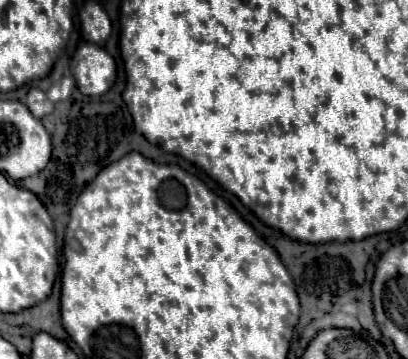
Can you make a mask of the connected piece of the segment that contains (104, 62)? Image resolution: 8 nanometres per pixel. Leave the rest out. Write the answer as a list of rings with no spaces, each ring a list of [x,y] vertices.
[[[83,43],[71,59],[71,71],[83,95],[103,95],[115,81],[113,57],[95,43]]]

